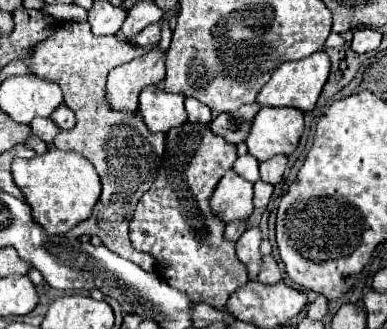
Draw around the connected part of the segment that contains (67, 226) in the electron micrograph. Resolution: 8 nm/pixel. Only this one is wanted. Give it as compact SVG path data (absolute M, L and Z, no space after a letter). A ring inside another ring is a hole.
M50 149L32 159L14 159L12 177L26 203L32 207L34 219L48 235L68 233L74 225L90 217L92 207L100 199L100 177L94 165L72 151Z

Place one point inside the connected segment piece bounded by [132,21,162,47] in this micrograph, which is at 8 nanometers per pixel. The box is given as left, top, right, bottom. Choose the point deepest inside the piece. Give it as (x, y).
(151, 35)

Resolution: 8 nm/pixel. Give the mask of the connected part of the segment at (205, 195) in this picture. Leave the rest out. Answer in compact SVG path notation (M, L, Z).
M186 121L184 125L172 129L166 133L166 153L164 153L164 165L156 177L156 183L142 195L142 199L136 205L134 219L130 221L130 239L134 249L150 253L156 257L156 273L164 277L166 283L176 287L178 291L184 291L190 295L192 303L208 303L214 309L224 309L228 297L242 285L248 283L246 269L242 263L238 263L234 243L224 239L224 223L218 221L218 217L210 211L210 195L222 175L232 169L232 163L236 161L236 147L222 137L214 135L210 127L198 127L196 123Z

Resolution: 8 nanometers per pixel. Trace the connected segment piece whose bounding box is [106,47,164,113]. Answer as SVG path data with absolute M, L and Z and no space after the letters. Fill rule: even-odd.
M154 47L150 53L116 67L108 73L106 101L114 111L136 113L138 95L148 85L164 81L164 53Z

